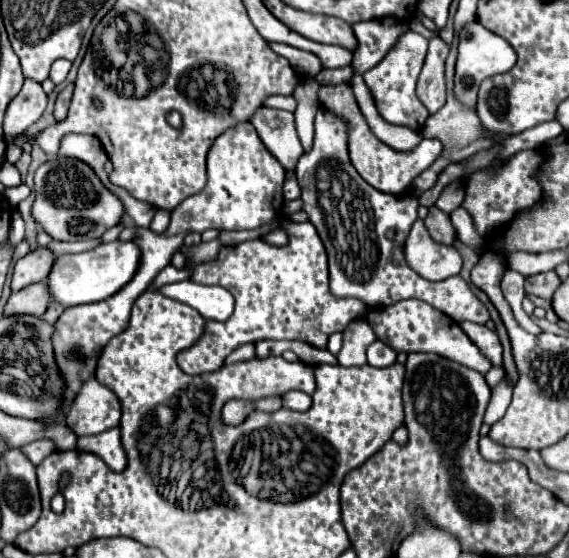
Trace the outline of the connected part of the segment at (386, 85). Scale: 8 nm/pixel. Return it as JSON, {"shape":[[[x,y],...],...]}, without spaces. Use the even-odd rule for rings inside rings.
{"shape":[[[407,30],[399,38],[399,42],[393,46],[393,50],[389,50],[389,54],[381,60],[381,64],[373,66],[369,72],[363,74],[363,80],[365,80],[367,88],[369,88],[369,92],[373,94],[377,112],[389,124],[407,126],[407,128],[411,128],[415,132],[419,132],[421,124],[425,124],[429,112],[421,104],[421,100],[415,96],[415,84],[417,84],[417,76],[421,72],[425,56],[427,56],[427,40],[421,34],[417,34],[413,30]],[[417,114],[423,114],[425,118],[419,118]]]}

